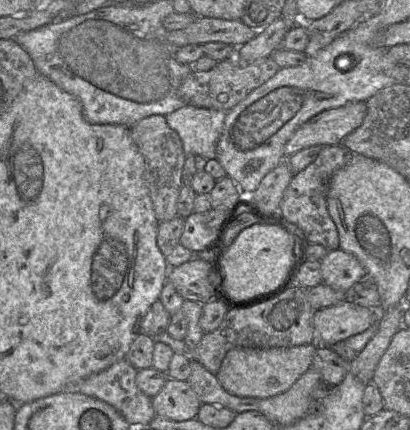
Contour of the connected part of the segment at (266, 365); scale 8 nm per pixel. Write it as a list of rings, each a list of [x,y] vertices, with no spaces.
[[[318,344],[290,347],[243,348],[229,350],[216,377],[230,394],[239,397],[268,398],[287,391],[311,366]]]

